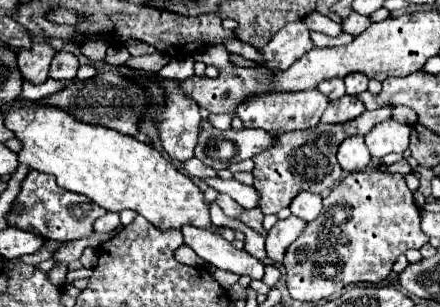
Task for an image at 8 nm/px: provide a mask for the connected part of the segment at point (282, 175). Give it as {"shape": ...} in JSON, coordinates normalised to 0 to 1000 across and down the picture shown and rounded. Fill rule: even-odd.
{"shape":[[[877,339],[850,365],[827,365],[809,391],[777,397],[777,404],[723,404],[714,423],[677,423],[632,443],[627,476],[614,489],[577,508],[577,612],[591,625],[591,678],[600,697],[632,697],[641,678],[650,678],[668,638],[686,619],[705,625],[736,625],[741,612],[755,612],[777,580],[777,547],[764,521],[768,476],[786,443],[827,443],[836,436],[859,397],[891,384],[895,345]]]}

